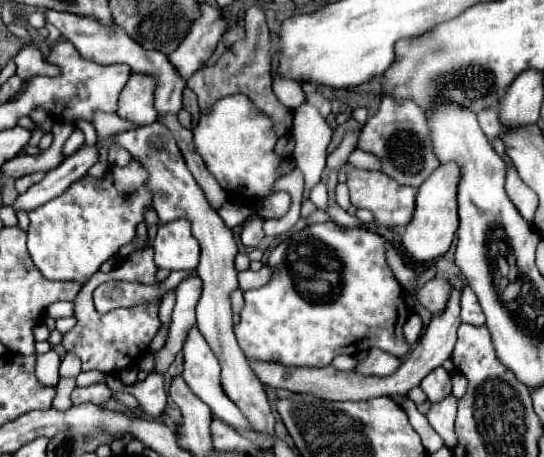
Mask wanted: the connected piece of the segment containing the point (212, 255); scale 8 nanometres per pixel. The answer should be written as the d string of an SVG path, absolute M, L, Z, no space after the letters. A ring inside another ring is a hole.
M159 122L147 126L147 128L137 128L137 130L127 130L121 134L113 134L107 138L103 144L111 146L113 142L121 144L125 150L131 152L135 160L141 160L145 168L149 170L149 188L153 192L153 208L159 216L161 222L171 222L175 218L187 218L191 222L191 232L201 244L201 258L197 266L197 276L203 280L203 294L197 304L197 328L203 334L209 346L213 348L219 364L221 364L221 384L225 388L225 394L245 412L247 420L257 428L257 432L273 434L273 412L271 404L265 392L265 386L253 376L249 364L245 364L243 350L239 348L235 336L233 336L233 320L231 320L231 300L229 294L239 286L237 284L237 270L233 264L233 258L237 254L237 244L233 238L233 232L223 224L217 212L209 208L209 202L205 200L205 194L201 192L199 184L193 180L173 134Z

